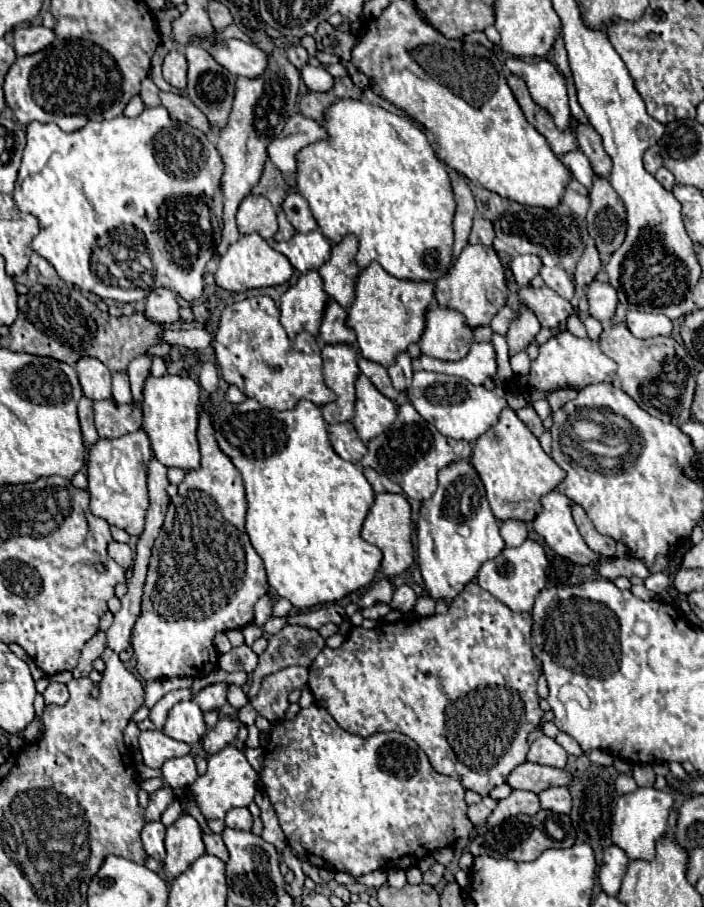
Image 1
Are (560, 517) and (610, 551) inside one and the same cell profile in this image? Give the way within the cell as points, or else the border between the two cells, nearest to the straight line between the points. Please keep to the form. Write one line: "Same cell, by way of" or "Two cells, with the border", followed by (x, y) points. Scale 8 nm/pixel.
Two cells, with the border (571, 502), (571, 512), (584, 541), (586, 541), (592, 551), (600, 553), (600, 555), (605, 557)

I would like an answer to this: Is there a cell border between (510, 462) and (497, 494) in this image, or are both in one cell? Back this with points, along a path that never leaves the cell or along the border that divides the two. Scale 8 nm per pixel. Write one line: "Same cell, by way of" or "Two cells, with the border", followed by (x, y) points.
Same cell, by way of (511, 481)

